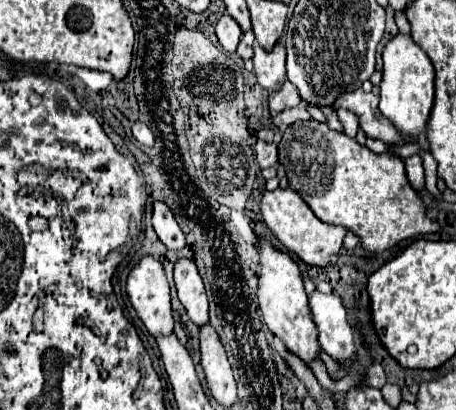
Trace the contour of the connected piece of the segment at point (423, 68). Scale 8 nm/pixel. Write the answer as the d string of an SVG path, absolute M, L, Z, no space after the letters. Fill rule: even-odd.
M396 33L386 47L382 49L382 83L380 83L380 111L396 125L398 131L408 133L412 139L418 137L420 131L426 129L432 105L434 105L434 67L432 61L428 59L428 55L416 45L416 41L410 35L404 33Z

